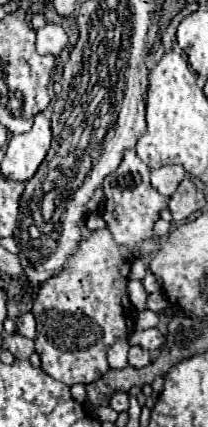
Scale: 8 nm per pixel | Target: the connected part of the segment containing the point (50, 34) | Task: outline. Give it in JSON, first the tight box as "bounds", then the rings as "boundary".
{"bounds":[37,23,67,57],"boundary":[[[47,23],[45,27],[37,29],[37,51],[41,55],[51,53],[57,57],[65,45],[67,45],[67,33],[63,31],[63,27],[55,23]]]}

